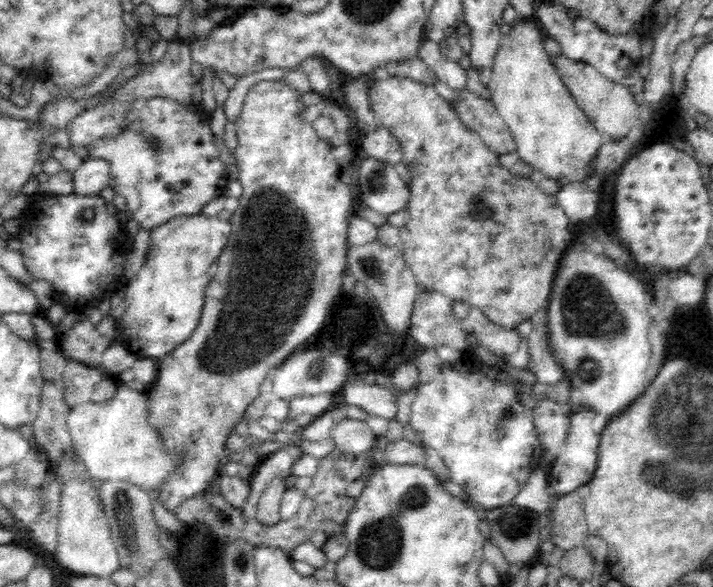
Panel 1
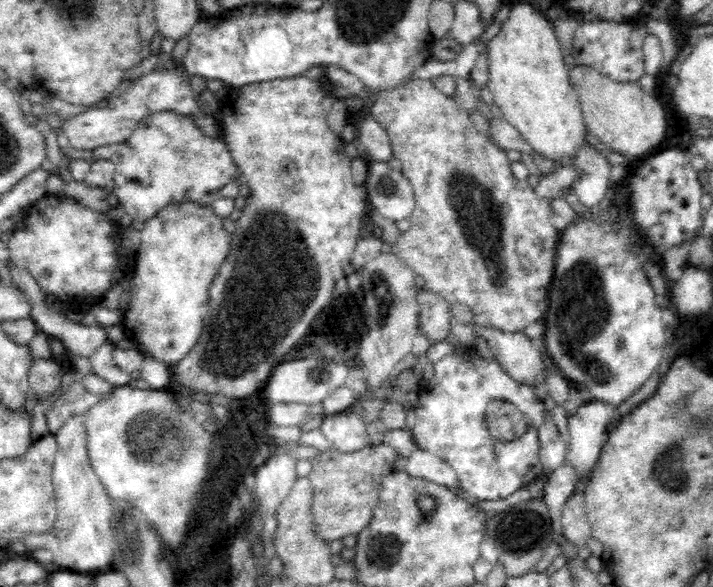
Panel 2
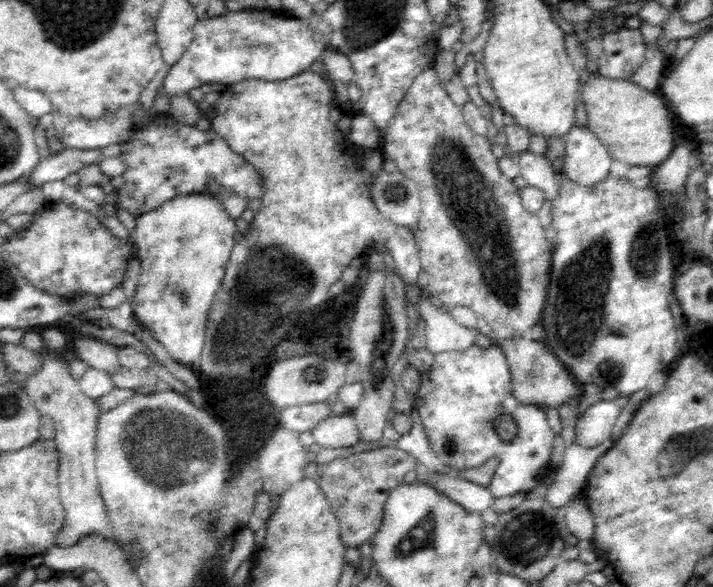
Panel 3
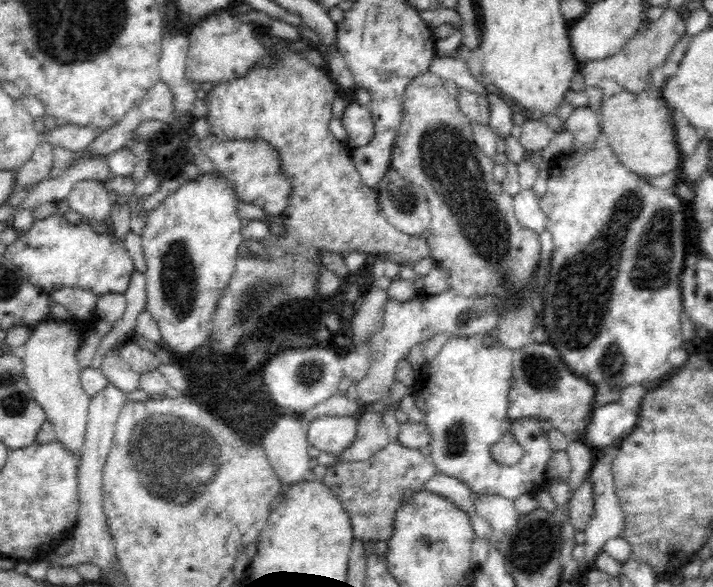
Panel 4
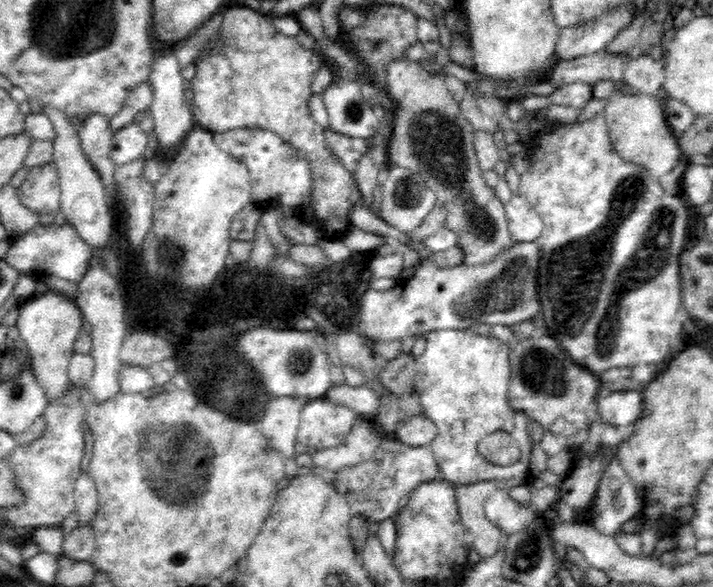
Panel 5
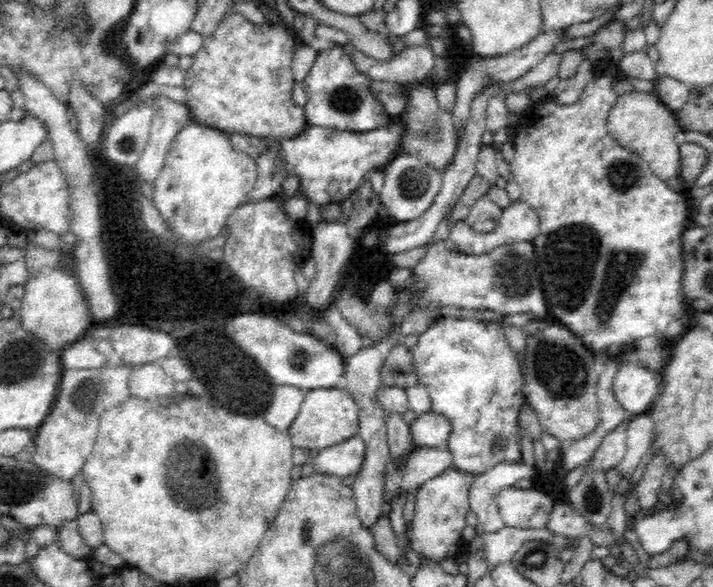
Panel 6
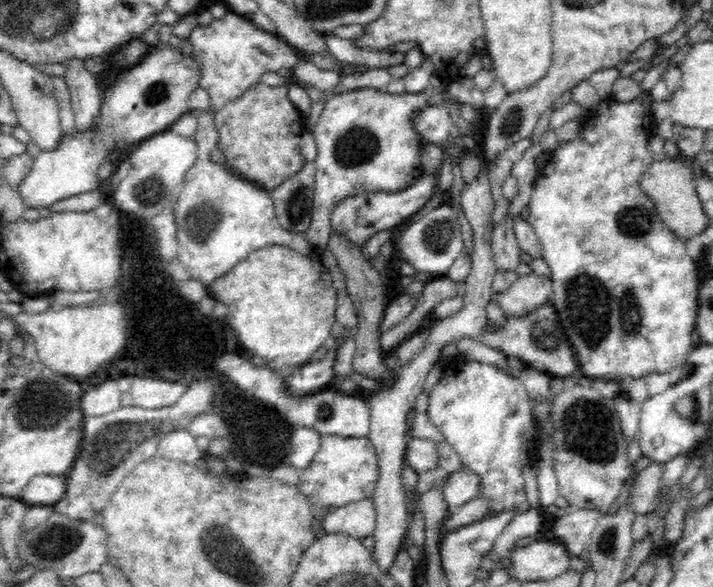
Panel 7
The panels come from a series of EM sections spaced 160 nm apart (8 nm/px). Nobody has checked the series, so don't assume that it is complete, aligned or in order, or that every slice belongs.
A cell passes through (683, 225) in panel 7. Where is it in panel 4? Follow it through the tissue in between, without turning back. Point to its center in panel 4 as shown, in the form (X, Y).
(640, 129)

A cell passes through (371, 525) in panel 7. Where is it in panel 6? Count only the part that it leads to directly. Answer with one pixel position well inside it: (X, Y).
(344, 459)

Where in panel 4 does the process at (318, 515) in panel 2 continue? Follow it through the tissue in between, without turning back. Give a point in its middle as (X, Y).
(370, 491)

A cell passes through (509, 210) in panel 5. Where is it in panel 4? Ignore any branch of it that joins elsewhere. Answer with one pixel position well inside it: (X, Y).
(528, 212)

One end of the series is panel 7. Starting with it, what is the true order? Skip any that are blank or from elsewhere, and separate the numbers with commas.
7, 6, 5, 4, 3, 2, 1

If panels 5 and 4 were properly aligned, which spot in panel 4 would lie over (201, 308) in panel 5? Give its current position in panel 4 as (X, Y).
(209, 319)

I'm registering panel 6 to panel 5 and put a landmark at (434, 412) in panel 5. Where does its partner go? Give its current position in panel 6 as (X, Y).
(435, 401)

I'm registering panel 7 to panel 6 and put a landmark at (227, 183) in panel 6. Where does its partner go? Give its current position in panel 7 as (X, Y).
(243, 234)

